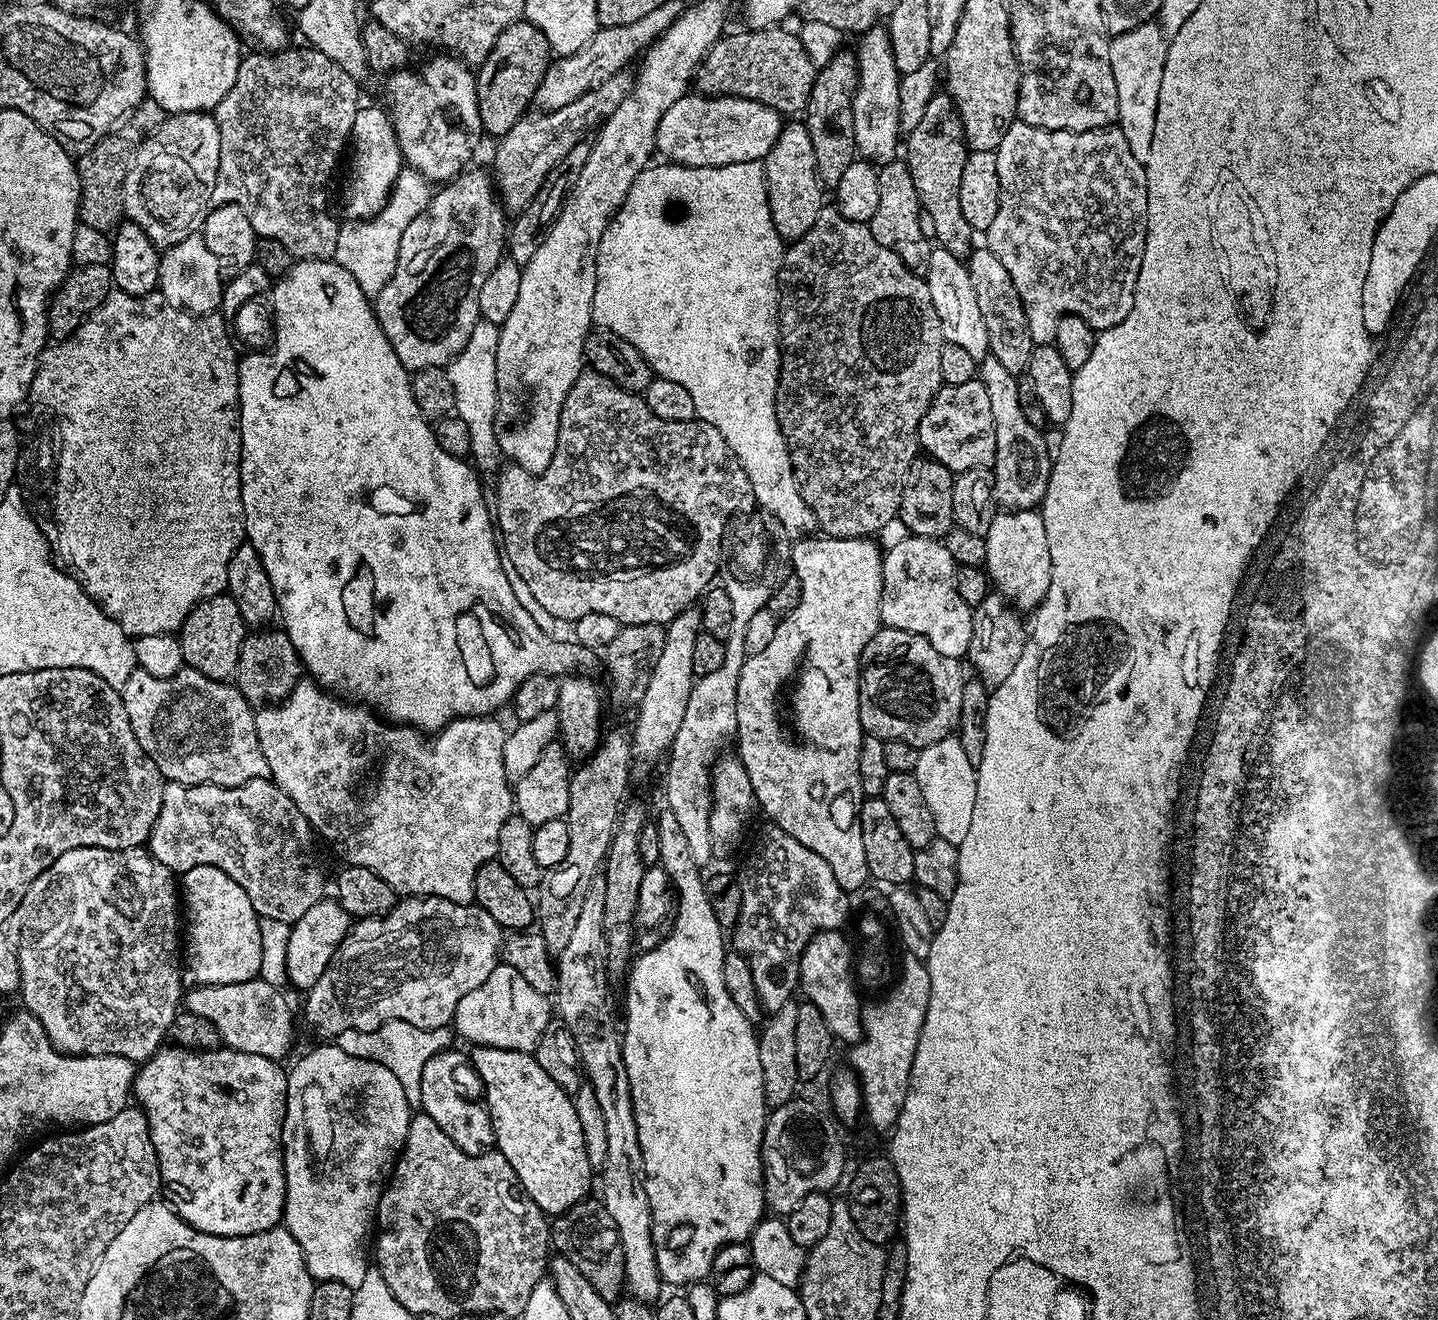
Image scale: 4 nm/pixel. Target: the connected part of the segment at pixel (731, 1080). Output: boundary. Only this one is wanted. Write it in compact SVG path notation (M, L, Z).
M667 810L661 812L660 820L655 821L658 843L661 846L659 866L664 868L678 897L674 908L676 921L672 924L672 933L657 948L652 948L641 956L639 953L630 965L626 976L628 993L624 996L624 1016L622 1012L622 1041L626 1073L630 1080L630 1097L633 1098L634 1121L637 1122L638 1146L641 1148L642 1177L652 1215L652 1242L656 1250L657 1270L665 1285L691 1286L709 1275L712 1259L721 1247L747 1241L760 1220L766 1216L764 1166L760 1163L760 1147L764 1137L764 1121L767 1120L770 1109L764 1100L762 1062L758 1062L757 1029L753 1021L748 1020L746 1014L738 1010L738 1006L734 1006L730 994L726 994L726 982L722 982L722 962L726 951L725 929L720 927L718 918L714 918L714 910L710 910L710 902L704 889L706 880L703 875L700 877L701 865L696 864L694 854L690 854L690 846L682 834L682 826L678 826L678 818L674 818L674 814Z

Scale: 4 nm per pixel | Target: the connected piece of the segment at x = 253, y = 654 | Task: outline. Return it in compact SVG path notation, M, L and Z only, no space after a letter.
M272 630L245 635L242 650L238 654L234 686L243 694L246 702L253 706L279 704L302 679L300 655L294 650L294 642L290 642L290 638L282 630L268 631Z

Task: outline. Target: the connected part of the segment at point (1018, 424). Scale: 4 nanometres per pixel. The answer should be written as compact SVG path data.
M989 354L979 361L978 378L986 386L986 394L990 397L990 411L994 414L996 462L992 473L996 503L1004 510L1039 509L1044 503L1054 463L1053 453L1048 453L1048 444L1044 441L1045 433L1026 422L1021 403L1018 402L1017 376L1010 374L1010 370L1005 370L998 363L998 358Z

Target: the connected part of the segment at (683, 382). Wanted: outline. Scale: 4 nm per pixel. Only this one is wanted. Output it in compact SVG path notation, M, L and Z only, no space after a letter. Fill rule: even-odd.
M761 161L731 164L721 168L684 168L680 164L660 162L657 168L643 168L638 178L634 178L634 186L630 186L622 206L616 211L616 217L609 222L602 234L600 253L596 259L596 293L592 303L592 319L597 329L608 329L634 346L638 354L646 358L656 376L670 378L670 382L678 382L678 386L683 386L690 393L690 398L694 398L696 419L705 420L719 430L722 438L726 438L726 446L730 446L730 450L740 460L742 470L746 470L746 478L750 478L752 487L751 499L757 500L760 503L757 505L769 516L773 516L777 525L789 537L804 538L815 533L818 525L810 506L806 506L802 498L800 485L796 483L796 471L792 468L786 438L776 417L776 387L780 381L780 264L777 260L748 260L748 248L754 248L754 240L758 240L758 228L764 228L766 214L770 214L770 202Z

